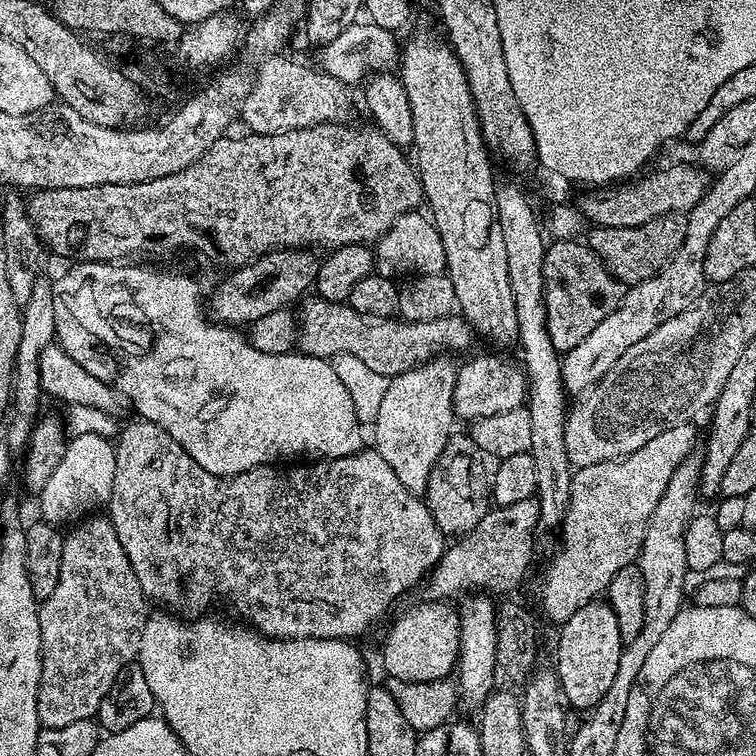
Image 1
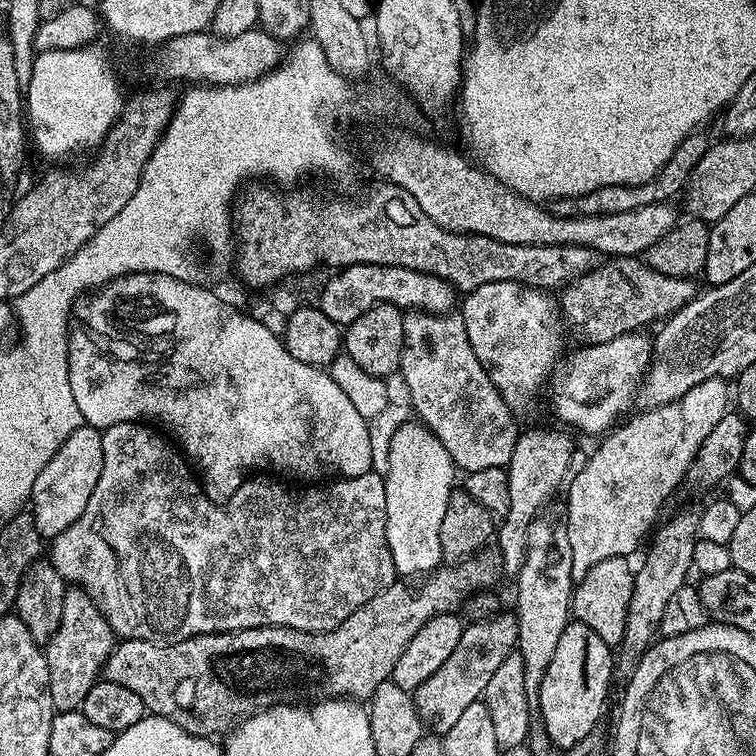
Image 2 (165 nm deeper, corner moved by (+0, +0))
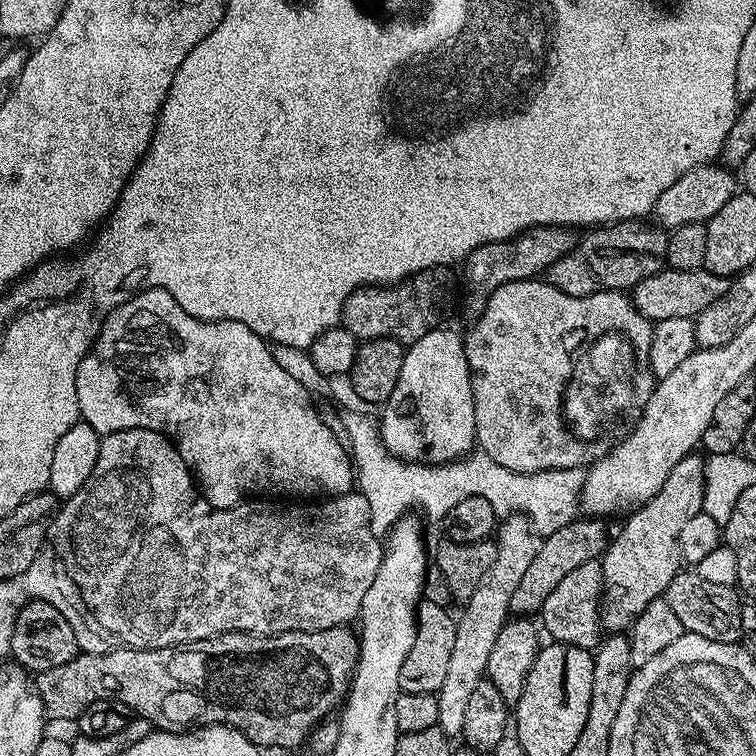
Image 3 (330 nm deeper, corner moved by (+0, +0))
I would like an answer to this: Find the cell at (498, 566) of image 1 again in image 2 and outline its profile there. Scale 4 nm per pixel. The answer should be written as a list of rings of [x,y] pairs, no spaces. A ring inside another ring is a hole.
[[[481,550],[467,560],[448,562],[436,569],[423,581],[417,592],[393,582],[383,588],[370,602],[358,606],[346,622],[334,626],[329,632],[303,632],[293,628],[247,628],[241,632],[211,632],[195,636],[177,644],[155,644],[145,640],[121,639],[104,663],[103,675],[126,690],[134,690],[142,698],[145,709],[151,715],[165,716],[170,722],[182,726],[195,736],[209,738],[227,734],[240,721],[256,712],[273,708],[276,704],[319,702],[337,698],[367,701],[391,677],[402,650],[422,630],[432,616],[444,612],[455,613],[474,592],[493,587],[496,575],[501,575],[502,565],[495,551]]]

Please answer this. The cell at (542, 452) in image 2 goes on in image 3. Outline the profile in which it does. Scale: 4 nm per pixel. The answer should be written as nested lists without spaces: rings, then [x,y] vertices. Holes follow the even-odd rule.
[[[513,514],[499,525],[495,533],[496,557],[486,570],[486,578],[463,601],[464,613],[456,620],[454,647],[450,654],[450,663],[446,670],[446,678],[442,686],[434,694],[438,702],[438,725],[448,738],[459,737],[466,722],[466,706],[474,694],[474,686],[485,679],[490,662],[490,650],[494,650],[494,642],[502,630],[502,626],[510,619],[512,607],[510,597],[518,582],[522,582],[525,571],[530,566],[538,547],[538,537],[532,530],[531,524],[523,515]]]

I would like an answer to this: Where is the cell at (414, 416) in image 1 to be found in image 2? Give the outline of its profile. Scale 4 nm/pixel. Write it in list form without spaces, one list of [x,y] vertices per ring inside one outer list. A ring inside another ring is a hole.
[[[419,422],[403,424],[390,438],[388,451],[388,467],[384,476],[386,486],[386,542],[390,550],[390,558],[394,562],[397,573],[403,576],[427,577],[442,564],[442,546],[440,531],[442,518],[446,514],[446,506],[450,502],[458,469],[456,463],[446,454],[446,446],[438,442],[438,438],[430,429]]]

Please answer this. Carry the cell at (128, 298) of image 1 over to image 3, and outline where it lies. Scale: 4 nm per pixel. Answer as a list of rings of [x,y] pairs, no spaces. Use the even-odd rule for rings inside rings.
[[[147,288],[146,291],[138,292],[136,295],[131,296],[122,306],[113,308],[111,314],[105,318],[104,325],[100,328],[100,333],[92,341],[92,347],[88,349],[88,352],[84,355],[82,362],[78,366],[78,370],[76,371],[76,393],[78,394],[78,406],[80,407],[80,420],[90,425],[95,432],[100,433],[101,437],[106,437],[112,432],[121,432],[122,430],[130,430],[131,428],[154,430],[168,437],[175,444],[180,457],[191,468],[193,477],[198,481],[201,496],[205,496],[210,502],[210,506],[214,506],[215,508],[232,508],[235,504],[245,503],[249,498],[260,498],[265,494],[272,498],[331,498],[333,496],[344,496],[347,492],[353,491],[354,469],[347,447],[342,443],[339,435],[336,437],[324,425],[324,420],[320,417],[319,410],[312,405],[313,397],[310,395],[308,389],[301,386],[294,378],[290,378],[290,374],[286,374],[286,370],[282,370],[282,366],[278,366],[278,362],[274,362],[274,354],[272,353],[269,341],[264,340],[258,334],[254,334],[254,330],[250,330],[250,326],[246,326],[242,322],[234,322],[233,320],[199,320],[198,318],[194,318],[190,314],[186,314],[186,310],[182,310],[182,306],[178,306],[176,299],[161,288]]]

